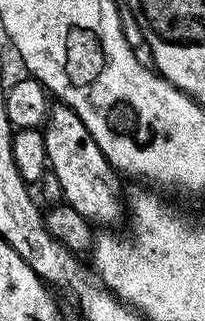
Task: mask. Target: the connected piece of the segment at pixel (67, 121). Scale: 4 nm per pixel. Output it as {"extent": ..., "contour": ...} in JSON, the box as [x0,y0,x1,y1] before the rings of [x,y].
{"extent":[42,102,126,226],"contour":[[[56,102],[49,107],[48,118],[42,125],[44,145],[48,155],[47,167],[57,175],[62,188],[63,203],[74,206],[93,225],[108,226],[111,220],[125,215],[126,200],[120,197],[120,180],[112,163],[98,150],[98,142],[90,138],[90,130],[82,123],[82,118],[74,114],[66,105]]]}

